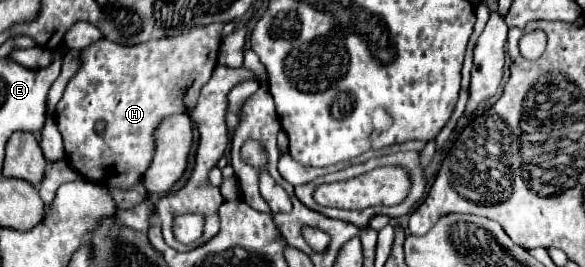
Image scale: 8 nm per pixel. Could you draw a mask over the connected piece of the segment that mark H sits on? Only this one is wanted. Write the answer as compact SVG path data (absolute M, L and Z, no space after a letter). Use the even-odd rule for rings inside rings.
M209 24L137 46L121 46L101 38L83 48L79 52L81 66L67 82L55 110L73 170L87 180L125 188L141 180L153 158L155 126L163 116L191 112L201 86L211 78L217 64L221 28L223 24ZM97 120L107 122L103 136L95 134Z

